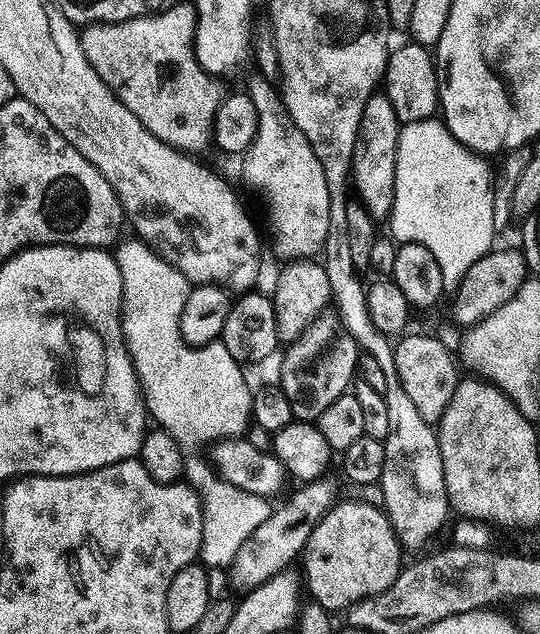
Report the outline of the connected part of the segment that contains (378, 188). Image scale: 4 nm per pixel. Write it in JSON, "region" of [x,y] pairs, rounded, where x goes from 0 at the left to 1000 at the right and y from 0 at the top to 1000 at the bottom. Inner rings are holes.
{"region":[[[700,144],[680,156],[680,169],[672,169],[672,188],[665,188],[661,224],[654,240],[650,285],[676,330],[694,345],[719,344],[731,320],[731,251],[739,238],[739,207],[744,194],[731,181],[731,169],[724,169],[724,156]]]}

